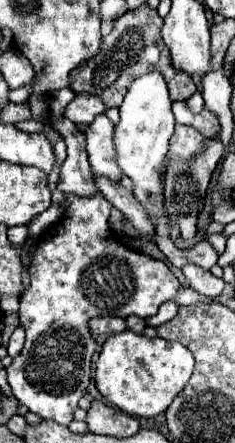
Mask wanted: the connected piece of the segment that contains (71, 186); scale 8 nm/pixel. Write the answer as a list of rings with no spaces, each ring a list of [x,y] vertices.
[[[50,118],[50,124],[54,130],[58,130],[64,136],[66,146],[68,146],[68,158],[64,160],[64,164],[60,168],[58,190],[62,190],[66,194],[76,194],[76,196],[98,194],[100,190],[96,186],[94,174],[88,164],[84,134],[66,118],[62,122],[56,122],[54,118]]]

